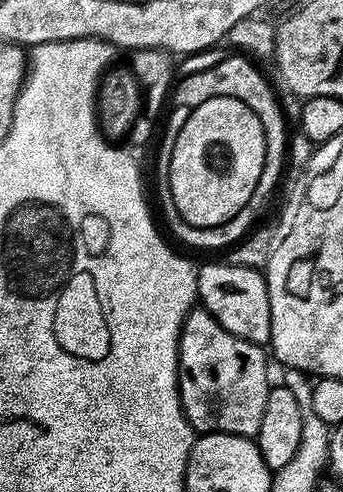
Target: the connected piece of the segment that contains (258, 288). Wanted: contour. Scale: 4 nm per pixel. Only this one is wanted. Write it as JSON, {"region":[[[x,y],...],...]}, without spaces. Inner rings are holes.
{"region":[[[230,262],[207,263],[197,271],[198,302],[229,333],[250,343],[267,345],[271,342],[271,310],[266,278],[256,268],[237,267]]]}

